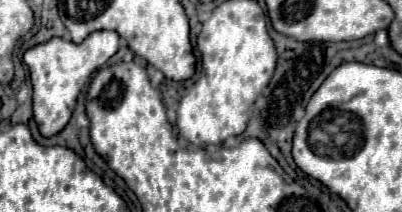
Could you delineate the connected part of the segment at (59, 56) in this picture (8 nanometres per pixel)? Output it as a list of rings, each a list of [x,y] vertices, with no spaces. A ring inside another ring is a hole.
[[[113,30],[91,32],[81,44],[67,42],[63,38],[51,38],[43,44],[29,48],[23,54],[23,62],[29,66],[33,84],[33,118],[43,136],[55,136],[61,132],[77,104],[77,96],[89,82],[89,76],[105,64],[119,50],[119,34]]]

